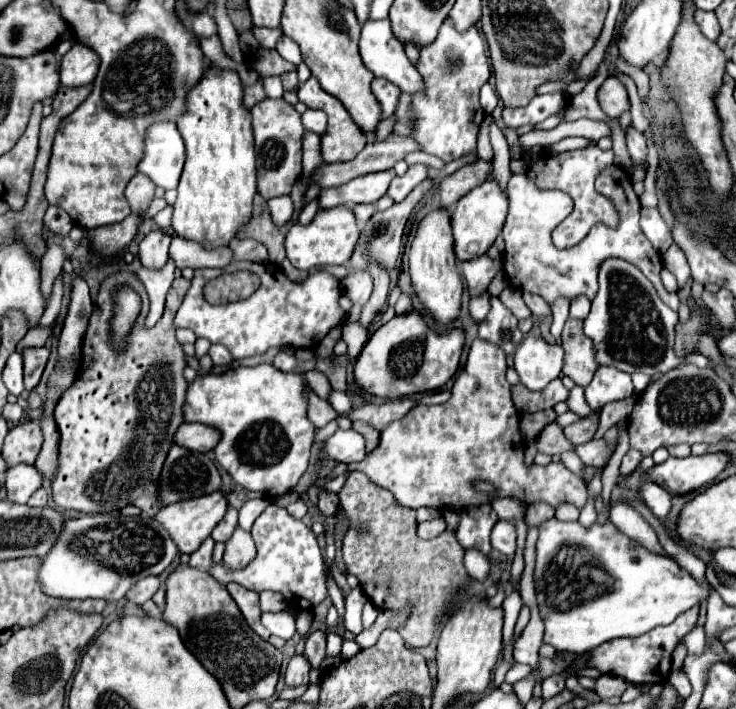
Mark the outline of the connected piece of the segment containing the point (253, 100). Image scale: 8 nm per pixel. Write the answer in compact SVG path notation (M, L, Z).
M259 76L253 86L245 86L245 92L243 92L245 108L253 108L257 102L261 102L265 98L267 98L267 94L265 94L265 88L263 88L263 76Z

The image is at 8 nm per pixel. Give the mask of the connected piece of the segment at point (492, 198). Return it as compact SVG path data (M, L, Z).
M491 176L481 186L473 188L469 194L465 194L457 202L457 208L453 210L453 216L451 216L457 258L459 260L471 260L471 258L485 254L489 250L489 246L495 242L495 238L499 236L503 222L507 218L507 210L509 210L509 198L501 190L495 176Z

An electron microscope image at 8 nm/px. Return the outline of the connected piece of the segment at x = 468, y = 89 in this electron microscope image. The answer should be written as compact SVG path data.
M447 18L435 42L431 42L431 46L419 46L419 62L415 68L423 76L423 92L411 96L409 138L421 146L421 152L439 156L443 162L453 162L475 152L479 126L485 118L479 104L479 90L491 76L481 30L471 26L471 30L459 34L451 26L451 18Z

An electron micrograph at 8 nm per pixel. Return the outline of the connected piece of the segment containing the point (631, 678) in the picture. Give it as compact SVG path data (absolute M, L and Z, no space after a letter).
M693 606L691 610L679 614L679 618L671 622L669 626L659 626L639 638L619 638L619 640L603 642L593 652L587 652L585 666L597 668L601 674L619 676L637 686L639 684L665 684L671 672L671 652L675 644L695 628L697 616L699 616L699 606Z

